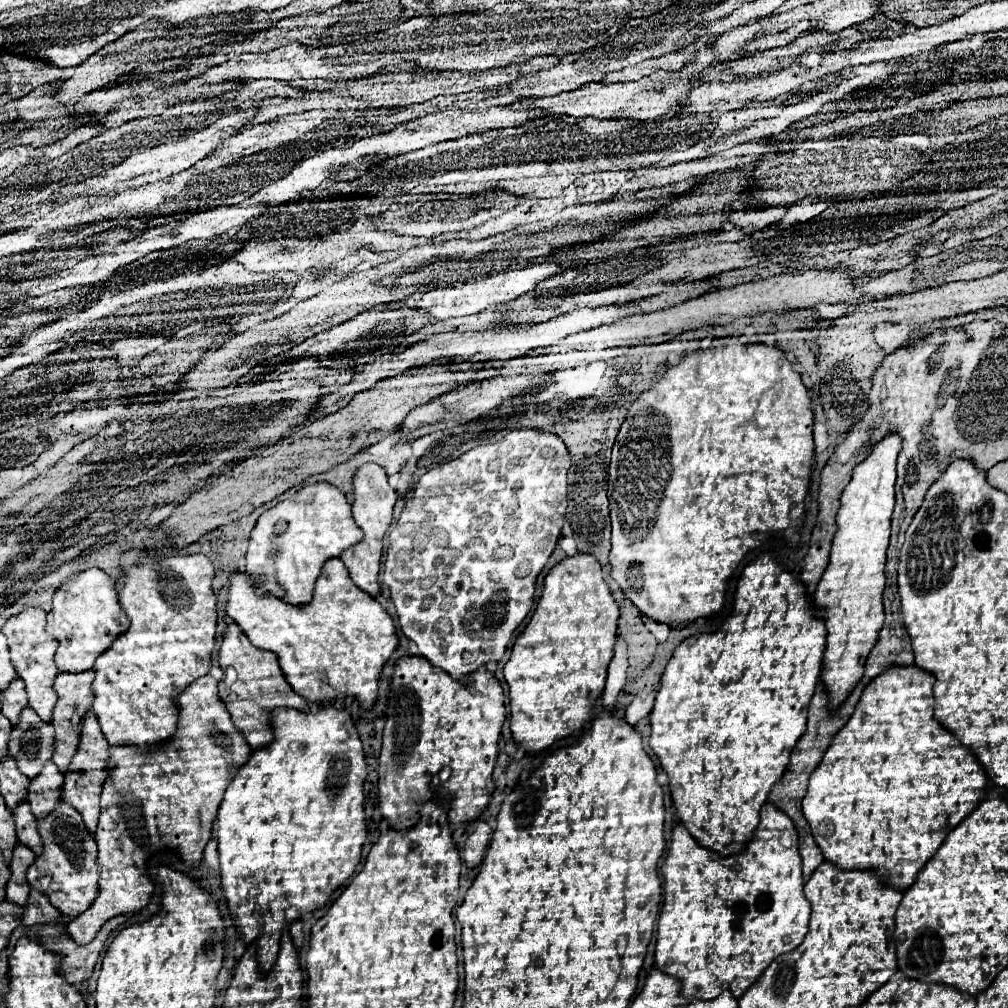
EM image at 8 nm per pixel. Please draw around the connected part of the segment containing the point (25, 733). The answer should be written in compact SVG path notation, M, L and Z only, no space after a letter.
M25 708L19 726L11 732L9 756L17 762L19 772L27 778L39 776L45 762L55 752L55 730L51 724L43 724L35 710Z

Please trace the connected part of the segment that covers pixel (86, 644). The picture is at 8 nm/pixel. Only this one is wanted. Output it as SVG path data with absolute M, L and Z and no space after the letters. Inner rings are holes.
M89 568L61 590L55 592L53 610L47 614L47 632L59 640L59 652L55 664L61 672L85 672L93 670L97 656L111 648L113 640L129 630L129 618L119 606L115 582L99 568Z

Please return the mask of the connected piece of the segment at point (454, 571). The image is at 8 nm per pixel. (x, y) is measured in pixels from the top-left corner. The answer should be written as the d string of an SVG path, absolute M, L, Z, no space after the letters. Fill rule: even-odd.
M513 430L509 432L503 440L491 442L485 446L477 446L463 454L459 460L445 462L437 466L435 470L429 470L425 476L421 476L419 486L415 488L413 496L407 500L401 518L391 526L389 530L389 552L385 560L385 572L383 572L383 584L389 586L391 590L391 600L397 608L399 624L403 634L413 640L423 654L433 666L443 668L449 672L455 680L461 680L463 676L479 670L481 666L487 666L489 662L499 662L505 656L505 650L511 648L513 644L513 634L521 626L521 622L527 618L527 614L533 608L535 600L535 582L541 570L545 568L549 556L553 554L557 540L561 536L563 520L565 520L565 510L567 510L567 472L571 466L569 452L561 438L537 430Z

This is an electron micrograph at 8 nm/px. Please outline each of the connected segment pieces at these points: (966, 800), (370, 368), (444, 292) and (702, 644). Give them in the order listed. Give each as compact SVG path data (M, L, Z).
M895 666L895 668L889 668L883 676L877 676L863 690L861 700L859 700L851 720L835 736L835 742L825 752L819 768L815 768L815 772L811 774L807 796L801 802L803 804L803 816L809 822L813 838L815 838L817 846L821 848L823 858L827 862L835 864L839 870L879 870L879 872L885 872L885 876L879 876L881 884L895 888L899 892L905 892L915 882L917 872L935 856L935 852L939 850L939 846L943 844L943 840L951 832L951 828L955 828L965 816L971 814L971 808L975 808L987 796L987 788L991 786L981 764L975 762L975 756L971 756L971 752L967 752L967 748L963 748L959 744L959 740L955 740L951 736L951 732L947 732L933 718L933 702L935 702L933 700L933 682L935 682L935 678L931 674L927 674L927 672L923 672L915 666Z
M551 322L545 324L535 324L535 326L523 326L523 328L513 328L513 330L501 330L501 332L445 332L445 334L437 334L425 342L419 342L403 352L395 352L391 356L381 356L377 360L373 360L371 364L353 368L355 376L349 384L341 386L341 388L331 388L331 390L321 390L317 394L317 406L311 412L311 418L307 422L313 422L321 416L327 416L331 412L337 412L339 408L343 408L357 392L363 392L367 388L371 388L371 384L385 380L385 378L393 378L403 374L409 368L421 368L427 364L439 364L441 360L445 362L489 362L489 360L507 360L507 358L515 358L515 356L523 356L533 348L539 348L539 340L541 340L541 330L549 328Z
M555 262L531 264L531 266L523 268L523 270L501 272L497 276L489 276L489 278L483 278L479 282L467 282L467 284L459 284L459 286L449 286L449 288L437 288L437 290L423 292L419 302L415 304L415 308L425 310L433 320L447 320L447 318L457 318L457 316L469 316L469 314L483 312L485 308L493 308L493 306L503 304L503 302L511 302L517 296L533 290L537 282L545 280L547 276L561 274L561 272L567 272L567 268L559 266Z
M765 552L757 560L753 560L749 566L745 566L739 582L737 582L737 592L735 592L735 602L733 602L733 612L727 616L719 632L715 634L695 634L683 644L677 646L675 654L671 656L663 678L661 678L661 688L655 698L655 706L651 710L651 740L649 746L657 754L661 768L669 776L669 788L671 788L671 798L673 806L677 810L679 822L689 830L689 834L697 840L697 844L703 844L703 848L719 854L721 858L741 854L747 842L753 838L755 828L759 826L759 810L767 802L767 796L775 782L783 776L785 766L789 764L791 750L795 748L799 736L805 732L807 724L807 706L815 694L815 686L821 674L821 658L823 658L823 648L825 648L827 632L823 618L817 616L815 606L811 604L809 596L805 594L803 584L787 570L783 570L775 558Z

